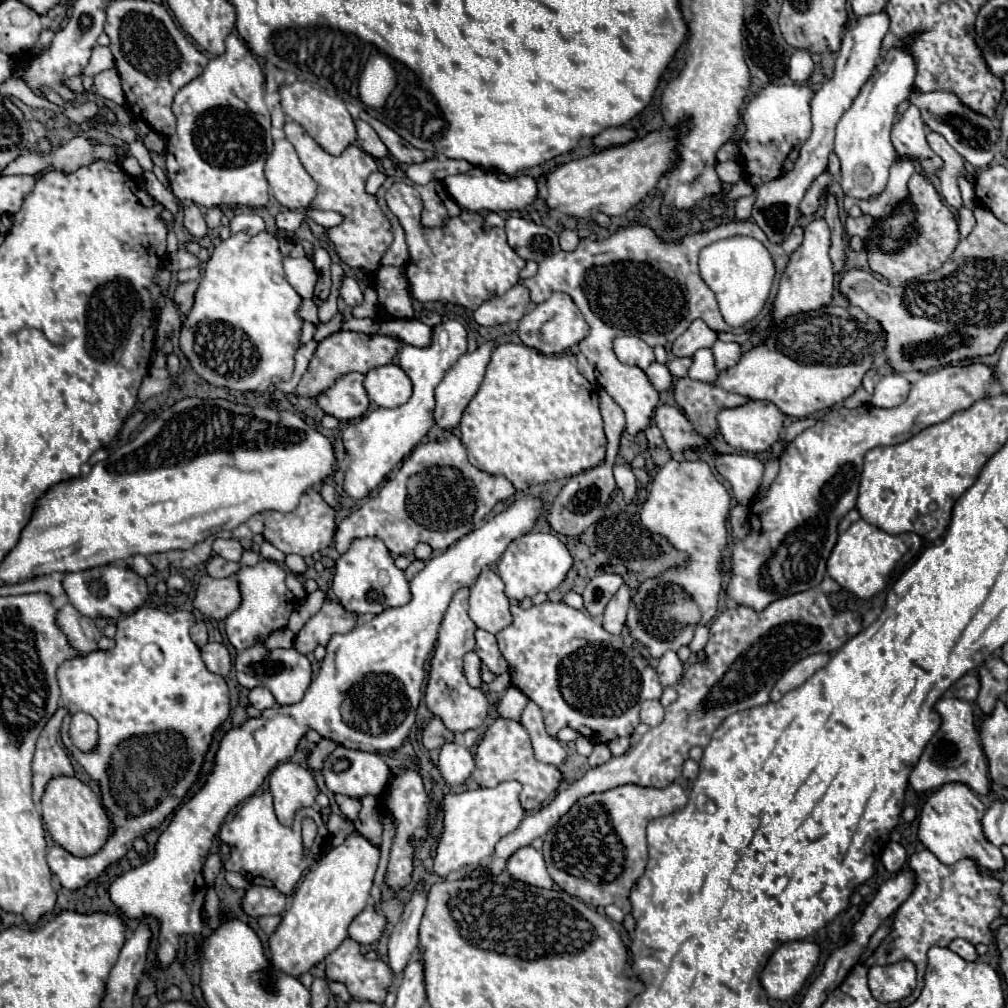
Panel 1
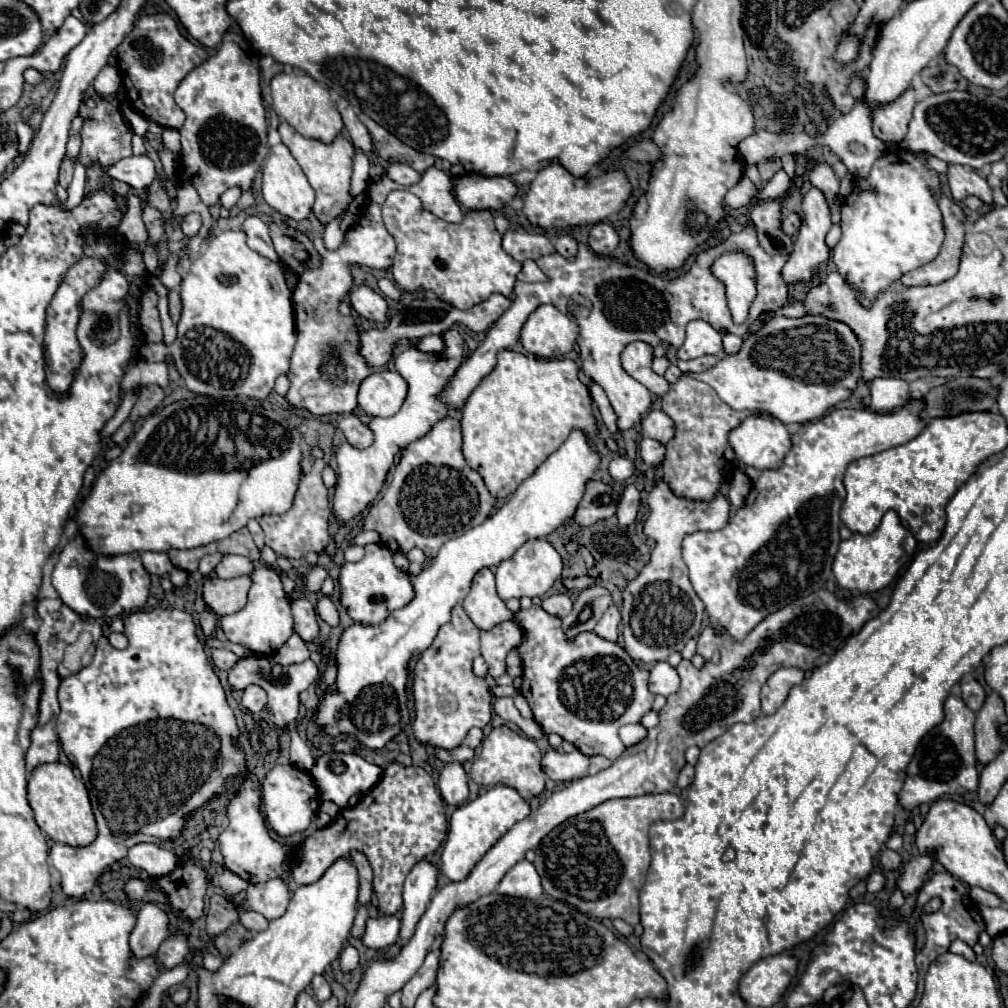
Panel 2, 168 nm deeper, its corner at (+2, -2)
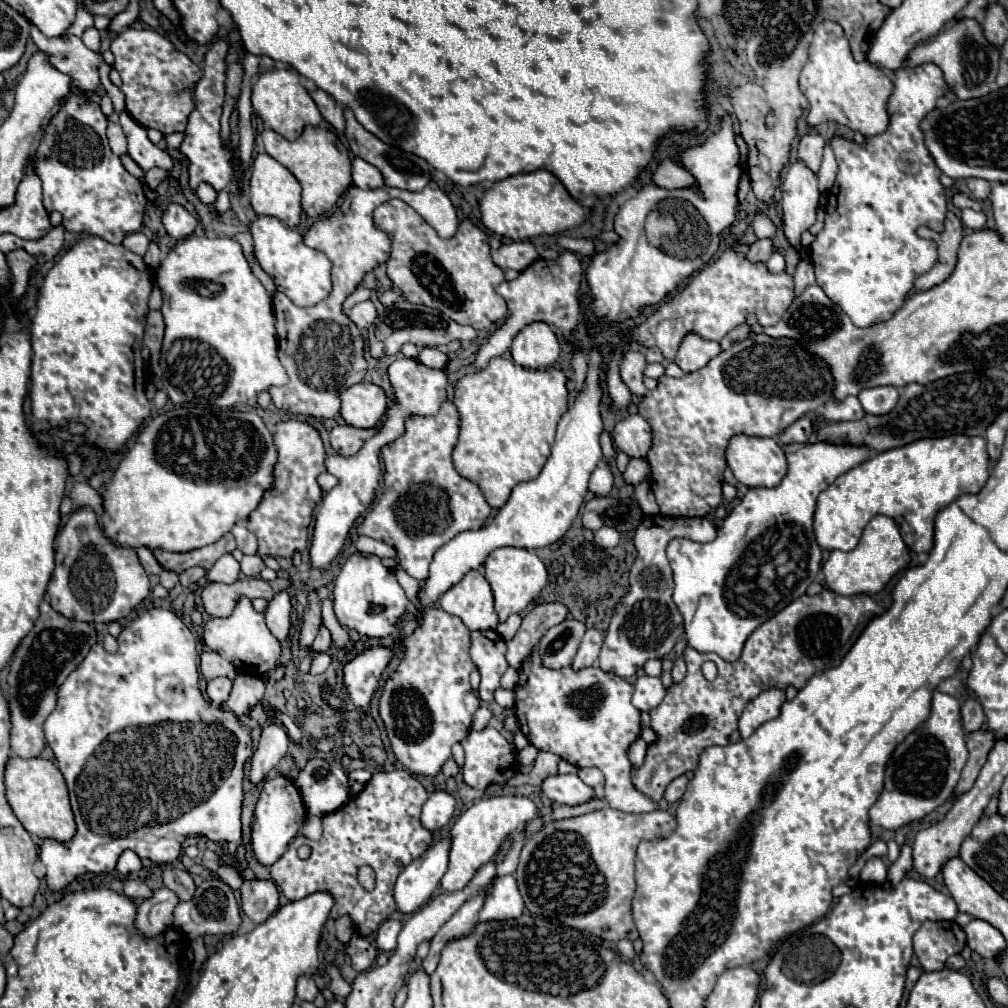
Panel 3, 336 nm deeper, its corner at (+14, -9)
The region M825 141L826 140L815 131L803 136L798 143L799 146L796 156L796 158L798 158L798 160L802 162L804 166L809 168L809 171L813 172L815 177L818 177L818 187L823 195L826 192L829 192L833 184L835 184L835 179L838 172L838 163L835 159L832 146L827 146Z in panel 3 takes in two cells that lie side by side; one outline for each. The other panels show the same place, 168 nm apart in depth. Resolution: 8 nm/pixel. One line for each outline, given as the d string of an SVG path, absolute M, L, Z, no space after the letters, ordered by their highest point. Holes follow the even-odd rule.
M811 132L800 139L796 158L818 177L824 154L825 139L817 132Z
M826 145L824 147L824 154L822 156L822 164L818 175L818 187L820 192L824 195L831 190L838 172L838 163L835 159L832 146Z

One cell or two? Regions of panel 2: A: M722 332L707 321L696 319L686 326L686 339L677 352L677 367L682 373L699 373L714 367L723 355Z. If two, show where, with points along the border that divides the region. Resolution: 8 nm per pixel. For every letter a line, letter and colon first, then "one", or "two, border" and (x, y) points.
A: two, border (718, 357), (713, 354), (703, 354), (696, 358), (679, 360)

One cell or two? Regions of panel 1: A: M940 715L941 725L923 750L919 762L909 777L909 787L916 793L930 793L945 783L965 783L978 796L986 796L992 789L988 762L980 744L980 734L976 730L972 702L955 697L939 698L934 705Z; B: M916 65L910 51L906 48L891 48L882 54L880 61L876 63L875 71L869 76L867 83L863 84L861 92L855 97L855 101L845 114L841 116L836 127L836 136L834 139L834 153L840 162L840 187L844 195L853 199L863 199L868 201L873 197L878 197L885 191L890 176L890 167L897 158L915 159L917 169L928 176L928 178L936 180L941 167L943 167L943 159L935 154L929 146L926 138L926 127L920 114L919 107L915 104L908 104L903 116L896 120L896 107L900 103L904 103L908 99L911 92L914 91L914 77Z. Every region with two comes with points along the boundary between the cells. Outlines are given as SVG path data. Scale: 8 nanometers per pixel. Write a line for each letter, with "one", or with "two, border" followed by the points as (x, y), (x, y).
A: one
B: two, border (896, 120), (892, 124), (889, 138), (898, 157)

